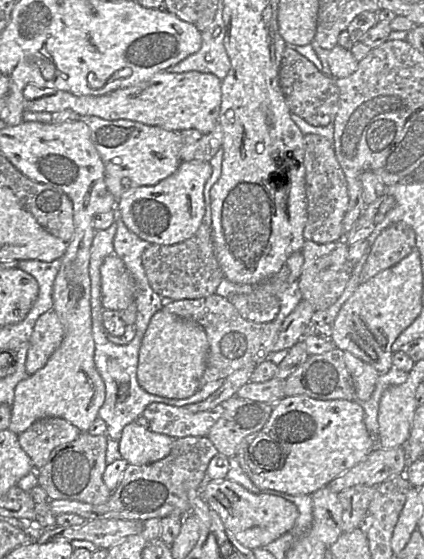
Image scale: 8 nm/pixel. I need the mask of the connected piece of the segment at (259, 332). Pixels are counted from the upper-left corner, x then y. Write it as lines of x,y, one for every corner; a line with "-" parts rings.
217,294
199,299
174,300
171,304
163,306
162,311
194,321
205,330
209,351
200,387
212,381
226,379
249,363
259,365
269,359
282,324
276,321
255,323
246,320
226,298

